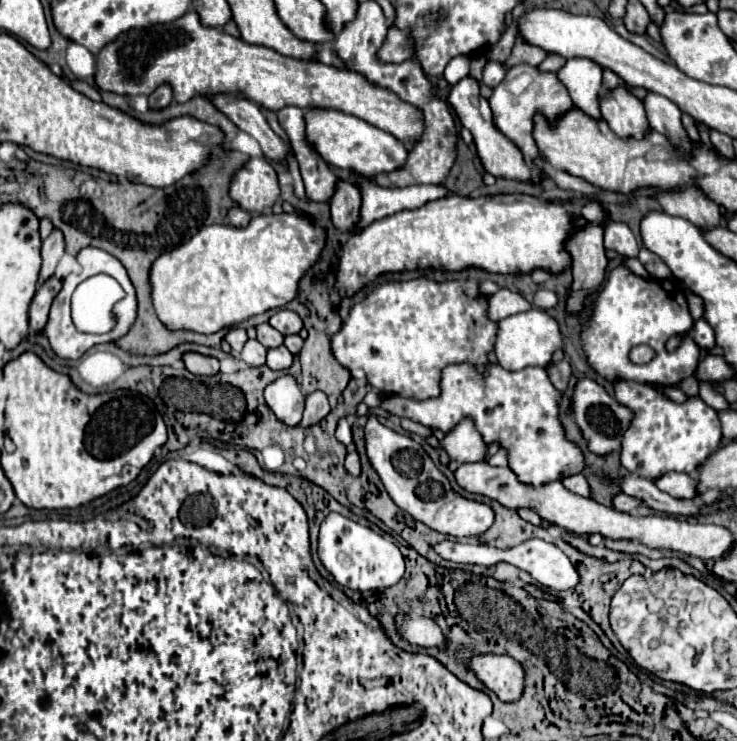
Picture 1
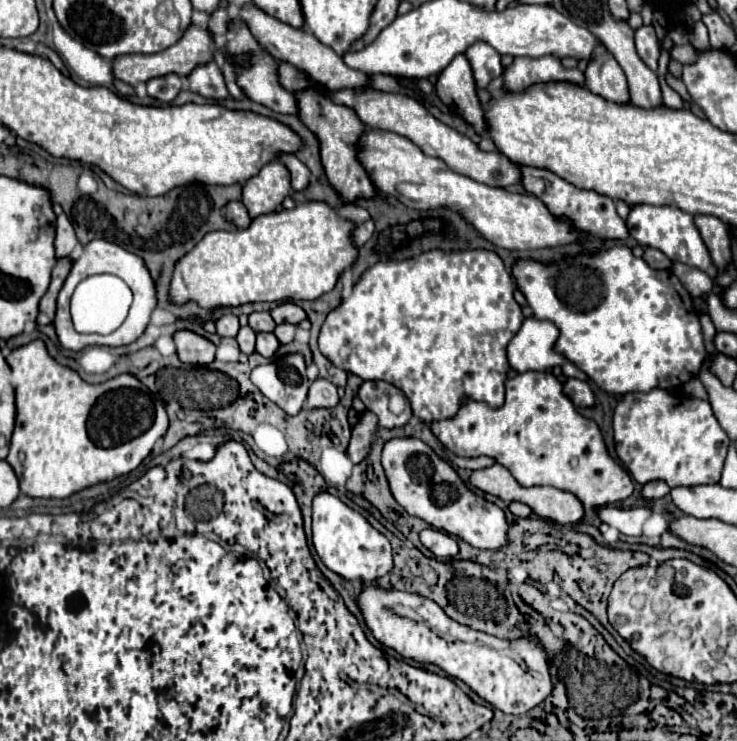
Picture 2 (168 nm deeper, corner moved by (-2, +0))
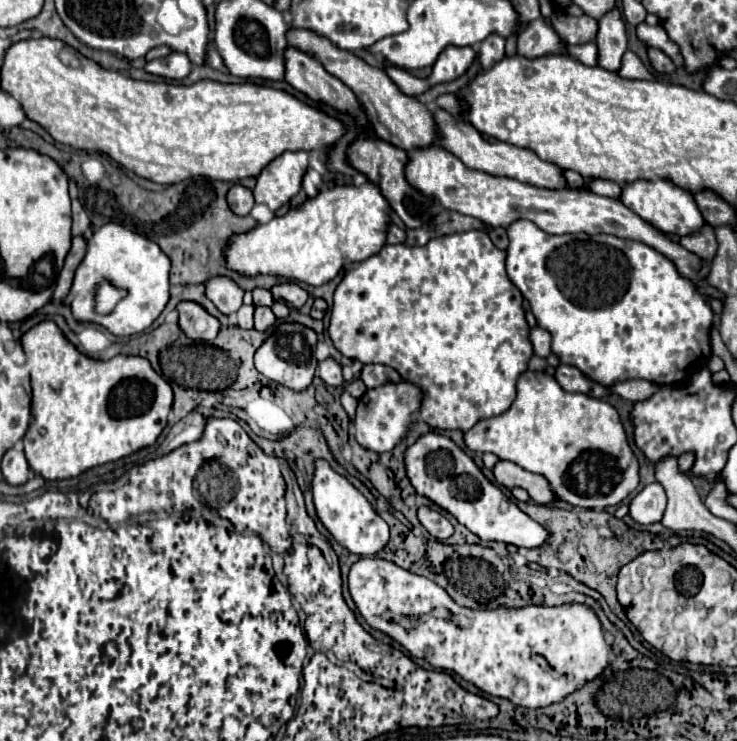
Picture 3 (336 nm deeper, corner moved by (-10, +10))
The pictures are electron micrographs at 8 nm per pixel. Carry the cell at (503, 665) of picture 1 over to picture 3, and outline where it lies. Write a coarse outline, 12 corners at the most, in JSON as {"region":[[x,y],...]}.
{"region":[[377,558],[347,576],[365,622],[523,708],[603,674],[579,602],[473,610]]}

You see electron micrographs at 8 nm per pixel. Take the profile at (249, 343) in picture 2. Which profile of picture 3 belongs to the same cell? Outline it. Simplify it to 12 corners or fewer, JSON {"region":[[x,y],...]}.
{"region":[[253,306],[237,310],[237,324],[241,328],[253,328]]}

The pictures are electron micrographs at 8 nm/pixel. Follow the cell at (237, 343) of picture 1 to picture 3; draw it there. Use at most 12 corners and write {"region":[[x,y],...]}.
{"region":[[231,276],[205,282],[207,298],[227,316],[241,308],[243,290]]}

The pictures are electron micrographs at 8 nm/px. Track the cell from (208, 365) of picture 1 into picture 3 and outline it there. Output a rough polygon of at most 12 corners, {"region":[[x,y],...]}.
{"region":[[179,302],[191,340],[213,340],[219,320],[197,302]]}

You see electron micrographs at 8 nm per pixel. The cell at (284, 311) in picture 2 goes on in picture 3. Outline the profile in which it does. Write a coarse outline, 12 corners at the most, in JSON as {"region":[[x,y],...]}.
{"region":[[295,282],[271,288],[275,300],[293,310],[305,304],[307,290]]}

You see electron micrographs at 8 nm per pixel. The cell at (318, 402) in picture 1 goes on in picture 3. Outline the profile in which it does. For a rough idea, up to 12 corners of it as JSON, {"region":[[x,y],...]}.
{"region":[[327,358],[319,364],[319,376],[329,386],[341,386],[341,366]]}

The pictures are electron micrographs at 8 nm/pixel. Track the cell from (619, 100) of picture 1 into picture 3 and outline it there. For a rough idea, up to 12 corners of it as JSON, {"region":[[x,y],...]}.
{"region":[[617,6],[599,18],[599,66],[617,72],[627,50]]}

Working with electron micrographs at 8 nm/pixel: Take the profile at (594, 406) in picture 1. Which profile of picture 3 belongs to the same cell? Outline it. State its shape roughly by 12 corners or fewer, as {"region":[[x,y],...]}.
{"region":[[559,364],[555,380],[567,392],[603,398],[609,388],[587,380],[577,368]]}

